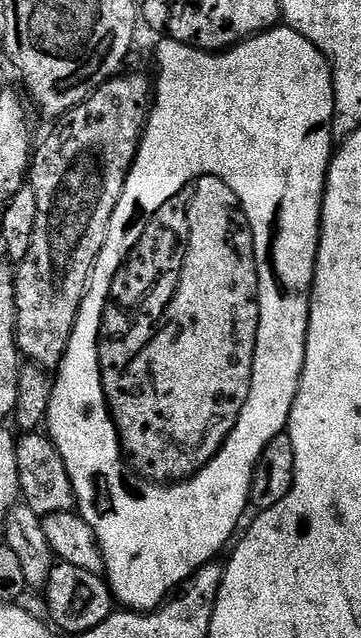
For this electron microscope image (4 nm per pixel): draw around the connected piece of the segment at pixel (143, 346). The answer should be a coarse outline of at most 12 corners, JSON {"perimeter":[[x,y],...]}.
{"perimeter":[[159,41],[45,423],[123,609],[302,381],[330,61]]}

